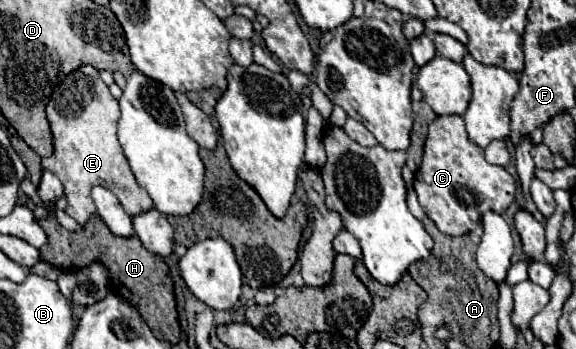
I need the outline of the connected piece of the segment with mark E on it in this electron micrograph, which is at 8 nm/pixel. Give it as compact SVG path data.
M80 66L56 86L46 106L46 116L54 134L54 156L42 158L42 168L60 178L68 198L68 206L64 210L68 216L72 216L80 226L88 222L88 216L96 212L90 198L90 188L96 184L112 190L118 196L124 212L130 216L148 212L152 208L152 198L144 188L138 186L116 138L120 118L118 100L110 94L94 66Z

